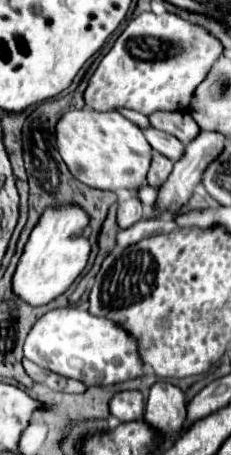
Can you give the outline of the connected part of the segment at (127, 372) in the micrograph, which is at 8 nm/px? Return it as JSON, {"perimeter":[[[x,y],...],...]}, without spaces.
{"perimeter":[[[89,296],[86,302],[82,302],[80,298],[76,303],[70,304],[76,306],[50,310],[36,320],[24,342],[26,358],[46,370],[80,380],[86,386],[108,386],[144,374],[136,340],[126,330],[122,330],[116,322],[108,318],[92,316],[88,312]]]}

